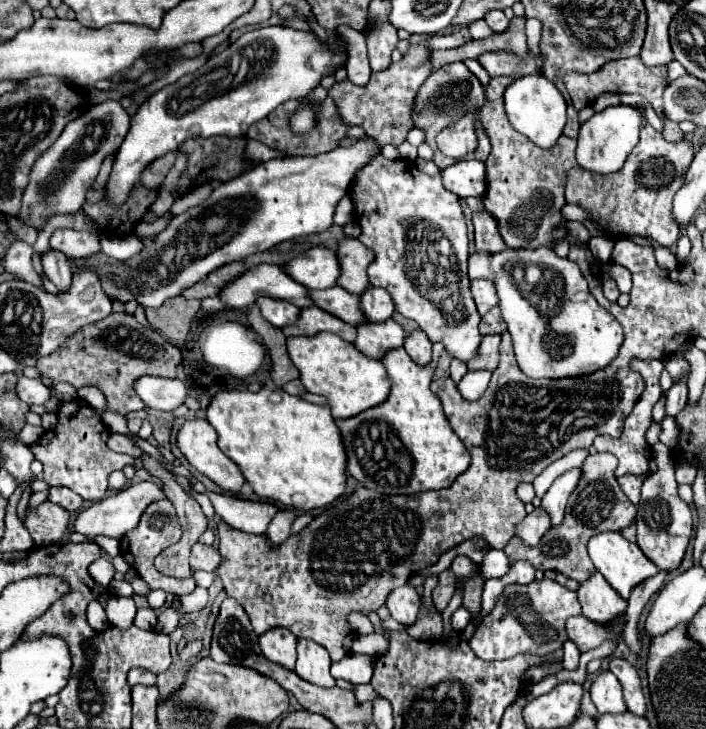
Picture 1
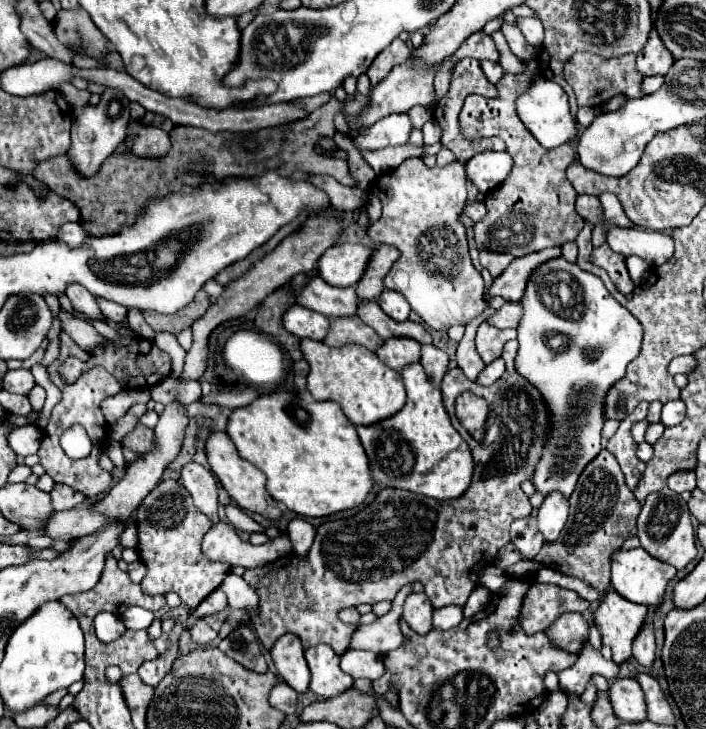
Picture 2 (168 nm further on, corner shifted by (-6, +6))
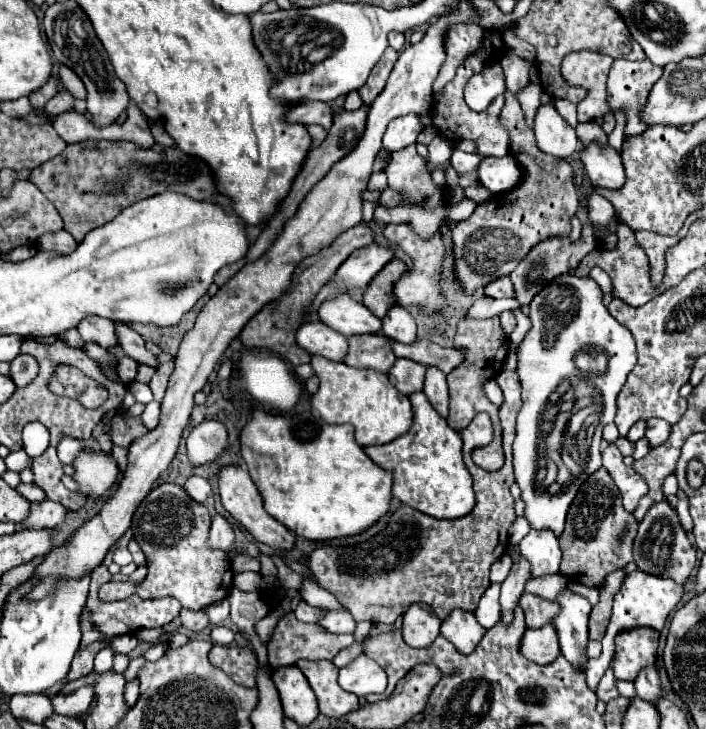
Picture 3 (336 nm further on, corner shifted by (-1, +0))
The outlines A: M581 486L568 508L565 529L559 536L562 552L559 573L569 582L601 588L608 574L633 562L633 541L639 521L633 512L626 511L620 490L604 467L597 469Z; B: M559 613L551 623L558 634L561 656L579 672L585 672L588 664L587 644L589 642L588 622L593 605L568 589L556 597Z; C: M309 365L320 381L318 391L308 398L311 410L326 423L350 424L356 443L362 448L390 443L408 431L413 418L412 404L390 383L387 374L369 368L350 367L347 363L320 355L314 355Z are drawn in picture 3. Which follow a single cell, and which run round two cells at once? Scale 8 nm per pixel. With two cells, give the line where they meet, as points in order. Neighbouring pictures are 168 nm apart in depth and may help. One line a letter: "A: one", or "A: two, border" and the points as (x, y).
A: one
B: one
C: one

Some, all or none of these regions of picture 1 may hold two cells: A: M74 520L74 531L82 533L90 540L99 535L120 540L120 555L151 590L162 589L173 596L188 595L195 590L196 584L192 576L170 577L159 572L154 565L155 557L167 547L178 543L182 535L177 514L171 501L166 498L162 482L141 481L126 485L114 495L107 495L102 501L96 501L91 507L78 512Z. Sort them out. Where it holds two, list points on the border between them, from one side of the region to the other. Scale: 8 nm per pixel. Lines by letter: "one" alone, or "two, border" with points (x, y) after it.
A: two, border (166, 498), (155, 500), (142, 513), (136, 525), (120, 540)

